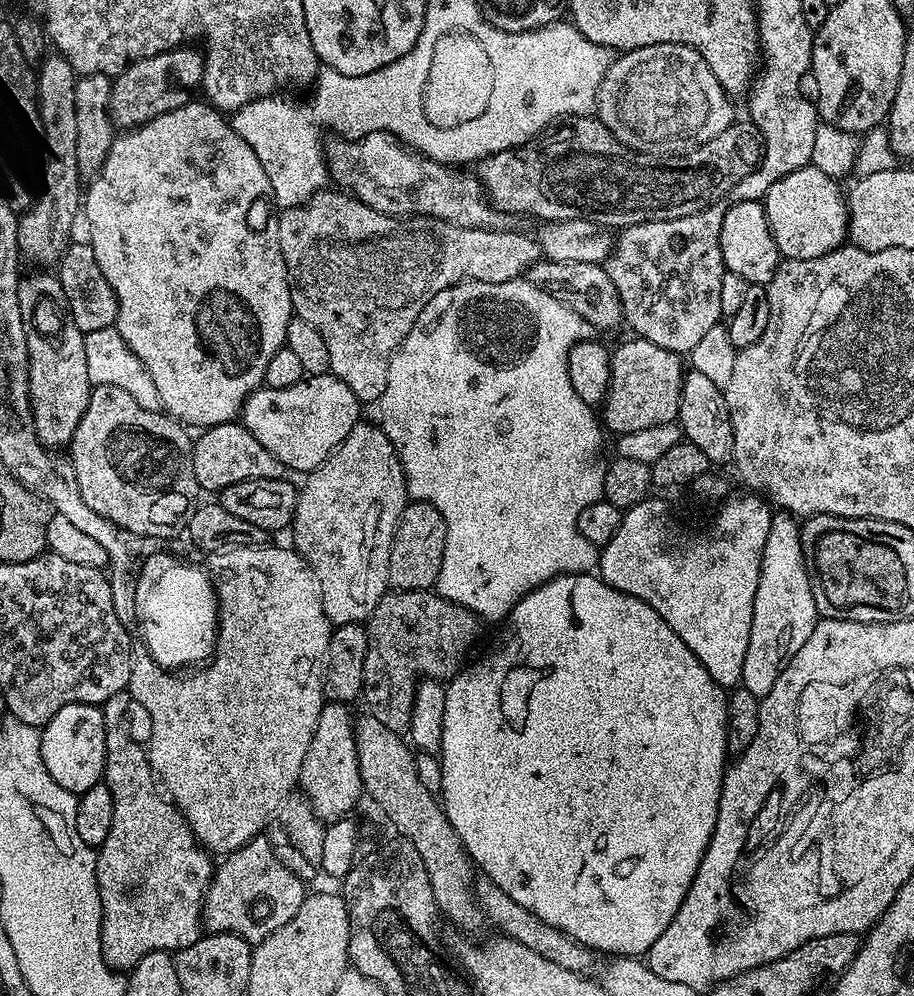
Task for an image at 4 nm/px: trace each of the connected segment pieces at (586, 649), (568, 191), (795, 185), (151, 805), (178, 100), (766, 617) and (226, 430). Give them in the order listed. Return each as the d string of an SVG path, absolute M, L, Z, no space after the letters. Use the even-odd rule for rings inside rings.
M565 574L547 580L545 584L528 592L519 602L513 604L511 612L506 617L507 624L508 633L504 636L504 645L501 646L500 652L492 652L489 656L482 657L477 664L469 663L461 668L451 680L447 681L446 718L442 718L442 746L438 753L442 766L442 786L439 795L442 797L444 813L448 815L450 826L454 826L458 838L463 842L468 855L478 865L479 871L481 868L484 871L481 873L487 879L493 880L507 896L514 898L514 902L518 902L518 906L526 906L526 910L538 914L538 918L542 918L542 922L550 922L550 926L558 926L558 930L570 934L570 938L582 942L587 948L591 948L597 953L612 952L608 954L616 958L621 956L643 957L650 950L650 946L654 946L654 942L658 942L658 938L662 938L662 930L666 930L666 926L670 926L674 914L678 914L690 886L694 882L694 874L706 854L706 846L714 834L714 822L718 818L718 802L722 794L726 761L730 756L728 751L728 698L725 689L721 688L718 682L714 682L714 678L710 678L706 666L702 666L702 662L698 662L698 658L692 653L690 646L686 646L686 642L682 642L682 638L678 638L678 634L674 634L674 630L670 630L670 626L651 606L630 594L619 592L616 588L610 587L605 580L601 580L596 574Z
M595 115L573 116L565 119L563 122L557 123L555 126L545 128L533 140L527 140L525 144L519 144L517 148L507 148L498 154L487 156L485 160L479 161L475 165L474 175L480 181L480 185L484 187L485 192L487 192L488 199L491 200L492 205L500 212L507 212L509 214L526 212L530 216L537 216L540 222L550 220L589 220L595 224L602 224L606 228L623 230L635 224L641 224L642 222L682 218L686 214L694 214L698 210L710 207L711 204L723 201L725 199L723 196L727 197L731 193L732 188L738 186L738 182L742 182L742 178L746 178L746 174L754 171L761 160L764 159L764 141L760 139L760 131L751 122L740 123L733 122L729 128L722 130L722 134L710 138L704 144L699 144L697 148L690 148L683 154L669 154L657 159L657 157L646 154L645 152L638 152L636 149L623 144Z
M809 166L778 178L764 195L763 205L774 242L784 260L805 260L830 254L849 239L848 202L840 184Z
M121 694L115 696L112 700L107 700L102 705L104 710L104 733L106 734L106 762L104 763L102 783L108 787L110 794L114 798L114 822L110 826L110 834L106 834L106 842L102 842L96 852L96 881L98 882L100 901L102 902L102 926L100 927L102 954L108 967L113 970L130 970L142 958L146 958L146 954L154 954L155 952L175 954L181 952L186 946L194 946L194 942L198 942L202 935L204 895L208 893L208 887L212 881L212 873L214 871L213 857L208 849L192 833L192 828L186 822L186 818L181 814L180 809L158 787L158 777L152 771L145 745L141 741L139 744L132 737L132 732L128 729L128 704L130 705L129 697Z
M181 46L142 58L112 81L112 123L120 130L140 128L158 118L158 114L166 114L170 110L178 110L178 106L193 103L195 96L192 95L201 91L203 83L204 54L199 47Z
M783 510L777 511L772 517L770 534L766 538L758 594L754 594L750 642L746 646L746 658L742 662L742 687L755 696L765 696L770 686L778 682L778 674L782 674L790 658L794 658L794 654L802 650L817 619L814 594L800 545L800 524L797 517Z
M243 423L219 424L213 428L205 428L195 437L192 446L194 462L194 478L200 483L205 493L218 494L226 486L234 486L234 482L247 480L278 480L285 475L286 469Z

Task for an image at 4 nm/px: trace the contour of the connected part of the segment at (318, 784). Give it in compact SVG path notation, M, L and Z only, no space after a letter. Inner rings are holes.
M344 702L325 703L300 771L299 787L312 803L312 809L325 822L345 819L350 813L348 811L359 802L360 796L362 800L364 792L364 783L358 770L354 715L348 708L351 707Z

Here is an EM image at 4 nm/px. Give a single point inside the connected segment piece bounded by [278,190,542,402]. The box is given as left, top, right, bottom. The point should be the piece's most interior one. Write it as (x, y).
(361, 278)

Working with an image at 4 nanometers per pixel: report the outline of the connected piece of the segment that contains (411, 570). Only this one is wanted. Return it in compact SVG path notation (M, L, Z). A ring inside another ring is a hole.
M425 500L409 502L404 507L400 525L390 546L388 583L402 592L423 592L431 589L442 570L442 554L446 546L446 522L442 514Z

